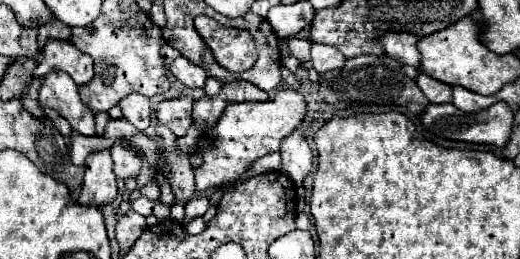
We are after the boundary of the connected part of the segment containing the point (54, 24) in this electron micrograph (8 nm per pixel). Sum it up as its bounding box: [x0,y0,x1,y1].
[37,18,71,50]

